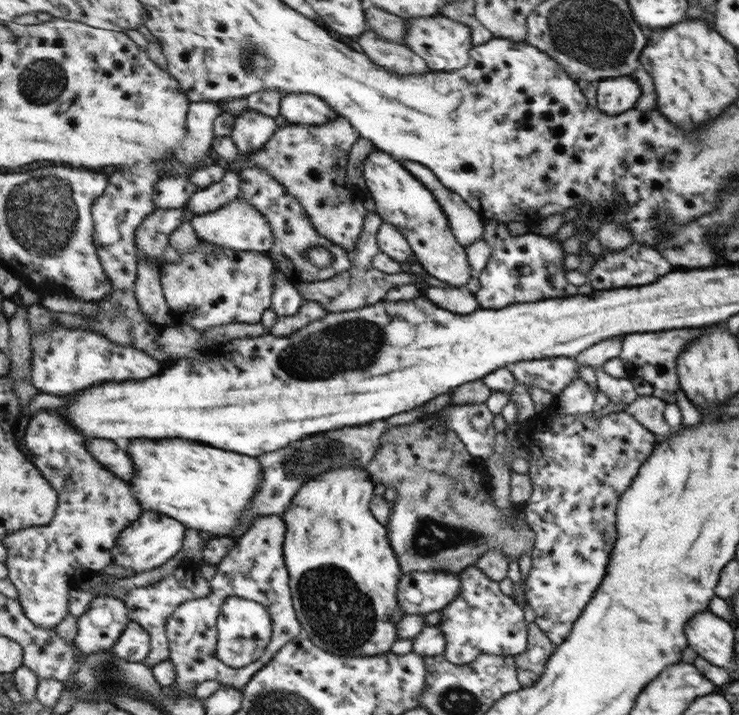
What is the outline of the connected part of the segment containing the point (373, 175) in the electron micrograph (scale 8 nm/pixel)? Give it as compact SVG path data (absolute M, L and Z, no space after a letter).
M375 148L363 159L363 177L368 195L374 200L375 211L383 221L395 226L407 239L425 272L452 287L465 287L473 277L464 246L455 238L443 207L419 179L403 163Z

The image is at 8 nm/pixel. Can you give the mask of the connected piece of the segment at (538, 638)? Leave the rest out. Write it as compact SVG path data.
M535 621L532 624L527 623L527 633L530 634L532 646L528 646L528 650L515 656L519 666L519 681L525 687L532 686L543 676L549 658L557 649L557 645Z

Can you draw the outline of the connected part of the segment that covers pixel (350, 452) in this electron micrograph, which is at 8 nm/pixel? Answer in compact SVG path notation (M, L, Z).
M374 421L362 426L345 426L340 430L318 433L308 438L292 443L287 449L266 454L262 460L266 478L264 486L260 487L260 494L256 494L254 504L248 508L244 522L235 530L236 538L241 538L253 526L252 520L258 514L280 514L285 520L286 510L292 506L296 494L310 480L317 480L316 476L323 472L334 470L336 467L345 467L352 463L357 467L366 468L367 464L376 456L382 435L386 429L392 427L386 421Z

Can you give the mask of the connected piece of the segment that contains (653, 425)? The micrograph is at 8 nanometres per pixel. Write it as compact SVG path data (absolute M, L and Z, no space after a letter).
M640 396L625 405L623 412L631 414L644 427L652 431L661 439L667 437L671 432L670 425L664 420L663 410L667 405L667 401L654 396Z

